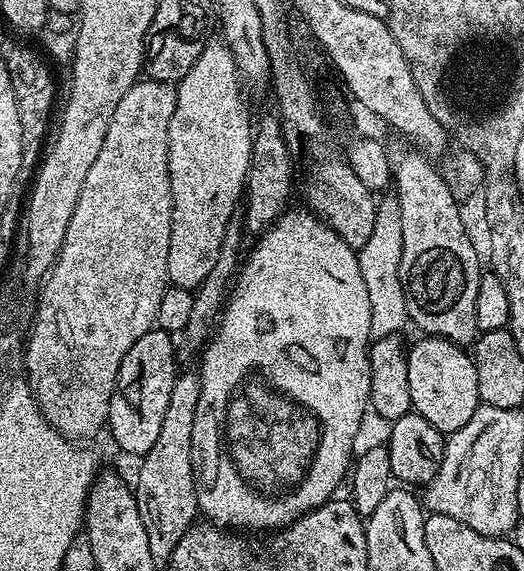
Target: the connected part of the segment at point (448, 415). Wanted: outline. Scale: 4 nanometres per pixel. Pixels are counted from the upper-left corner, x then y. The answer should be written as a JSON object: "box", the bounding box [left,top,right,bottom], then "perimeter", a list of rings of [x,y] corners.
{"box":[408,336,480,435],"perimeter":[[[420,336],[408,350],[410,368],[410,400],[412,410],[421,414],[442,435],[458,432],[480,405],[478,372],[472,363],[471,353],[465,347],[445,338]]]}

